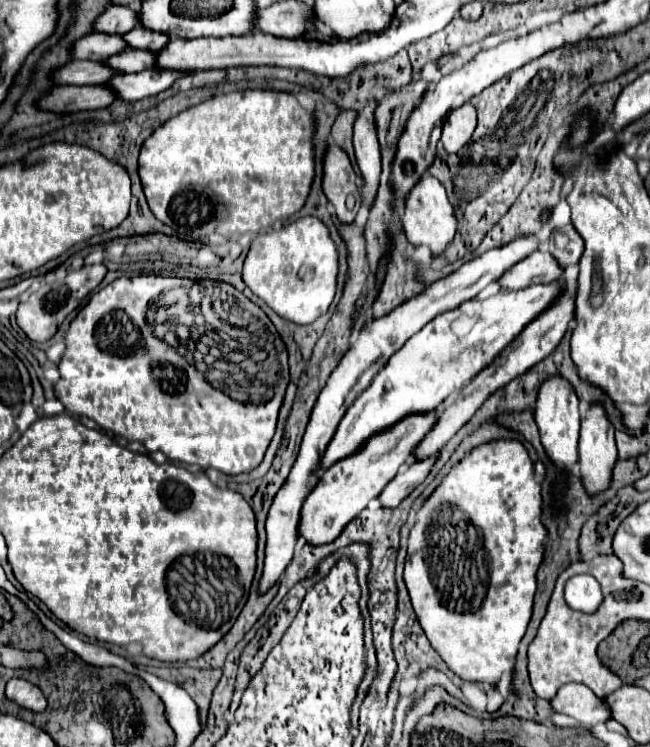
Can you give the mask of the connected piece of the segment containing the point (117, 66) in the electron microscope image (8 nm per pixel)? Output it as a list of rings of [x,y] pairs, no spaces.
[[[126,48],[122,54],[114,54],[114,56],[106,58],[104,64],[112,66],[112,70],[122,72],[122,74],[142,72],[146,68],[154,68],[154,52]]]

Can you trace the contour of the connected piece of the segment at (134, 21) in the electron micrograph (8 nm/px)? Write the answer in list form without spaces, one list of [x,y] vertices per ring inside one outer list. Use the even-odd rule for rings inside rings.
[[[108,6],[92,24],[92,32],[104,34],[126,34],[138,26],[138,12],[130,6]]]

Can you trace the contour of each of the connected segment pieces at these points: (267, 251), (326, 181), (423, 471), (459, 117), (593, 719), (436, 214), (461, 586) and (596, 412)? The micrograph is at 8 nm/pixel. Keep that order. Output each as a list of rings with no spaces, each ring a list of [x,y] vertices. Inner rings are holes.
[[[300,218],[282,230],[260,234],[244,260],[242,278],[280,318],[294,324],[310,324],[322,316],[336,292],[338,254],[328,228],[318,218]]]
[[[330,146],[326,152],[322,188],[324,188],[326,198],[334,204],[338,220],[342,224],[352,224],[358,214],[358,208],[360,208],[356,172],[352,170],[352,164],[350,164],[346,152],[340,150],[338,146]],[[350,194],[356,198],[356,206],[352,210],[346,208],[346,198]]]
[[[426,458],[420,462],[414,462],[410,466],[404,466],[390,482],[388,486],[382,490],[382,494],[378,496],[380,506],[382,508],[396,508],[420,482],[424,482],[424,478],[428,476],[430,468],[434,466],[436,458]]]
[[[470,102],[452,110],[444,122],[442,130],[442,146],[448,154],[458,152],[470,138],[476,128],[476,110]]]
[[[582,684],[562,686],[562,690],[558,690],[558,694],[548,702],[554,712],[566,714],[582,726],[592,726],[610,718],[606,702],[602,698],[596,698],[596,694]]]
[[[424,176],[408,194],[406,206],[404,206],[404,230],[406,230],[410,244],[428,246],[434,256],[442,254],[446,250],[446,246],[454,240],[456,214],[454,214],[452,204],[448,202],[444,186],[436,178]]]
[[[510,438],[492,440],[492,442],[486,442],[482,446],[476,446],[470,454],[466,454],[458,464],[454,464],[448,470],[446,478],[438,484],[438,488],[430,494],[430,498],[424,500],[424,504],[420,506],[416,524],[410,530],[408,554],[406,554],[406,564],[404,564],[404,582],[408,588],[416,618],[418,618],[422,630],[426,632],[432,648],[442,656],[442,660],[448,664],[448,668],[464,680],[482,682],[488,686],[498,686],[502,672],[514,670],[518,644],[520,644],[520,640],[526,632],[526,626],[530,622],[530,616],[532,616],[532,600],[534,600],[534,592],[536,592],[536,572],[538,572],[538,566],[542,564],[544,542],[548,538],[548,530],[542,524],[540,490],[542,490],[542,484],[534,478],[534,462],[530,460],[526,446],[520,440],[510,440]]]
[[[594,402],[580,428],[580,472],[588,494],[598,494],[608,488],[612,478],[612,466],[618,460],[614,426],[608,422],[606,410],[600,402]]]

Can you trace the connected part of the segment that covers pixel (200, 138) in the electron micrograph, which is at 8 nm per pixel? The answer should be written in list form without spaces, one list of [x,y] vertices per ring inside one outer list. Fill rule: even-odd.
[[[230,92],[182,110],[178,116],[156,128],[152,136],[146,138],[140,152],[138,172],[150,210],[160,222],[168,224],[178,238],[192,242],[200,242],[200,226],[204,226],[200,222],[202,188],[214,190],[214,194],[226,206],[228,214],[216,222],[216,232],[222,236],[258,234],[262,228],[268,228],[276,220],[288,220],[304,206],[310,194],[314,180],[314,132],[314,112],[304,110],[296,96],[290,92]]]

